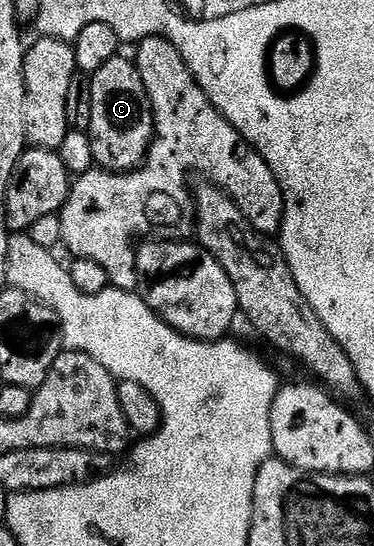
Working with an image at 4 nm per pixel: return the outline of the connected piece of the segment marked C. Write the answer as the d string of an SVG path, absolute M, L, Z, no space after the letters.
M118 57L107 61L103 69L91 76L91 153L94 164L102 171L134 171L145 161L145 154L153 143L153 110L136 62Z

